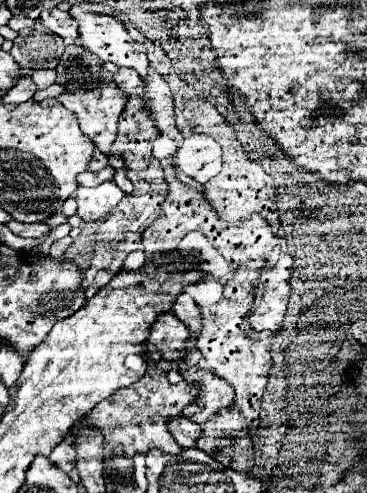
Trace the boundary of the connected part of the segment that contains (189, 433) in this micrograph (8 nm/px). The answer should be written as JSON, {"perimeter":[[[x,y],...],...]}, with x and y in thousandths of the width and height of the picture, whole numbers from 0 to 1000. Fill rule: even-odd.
{"perimeter":[[[485,844],[485,848],[463,848],[458,852],[458,872],[474,884],[474,892],[485,897],[485,905],[496,909],[518,909],[534,901],[540,888],[540,860],[529,860],[523,852]]]}

